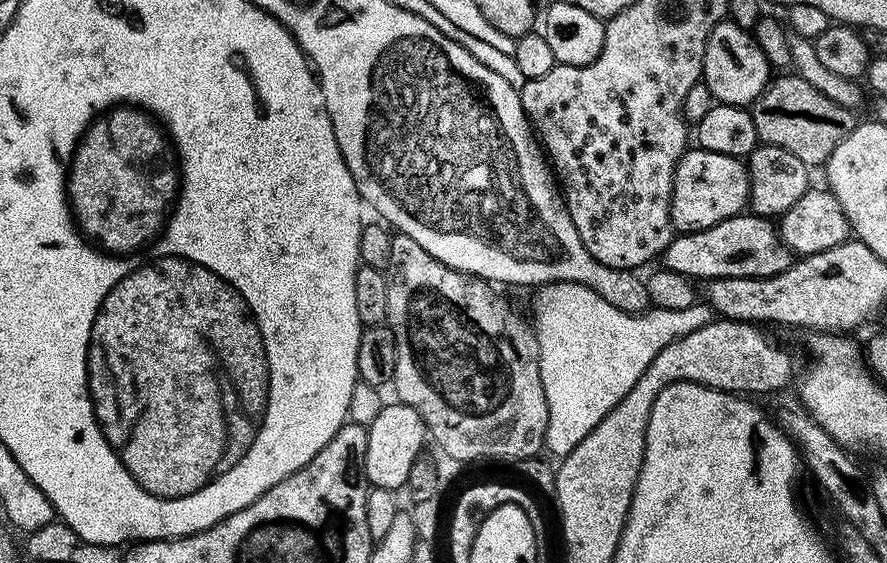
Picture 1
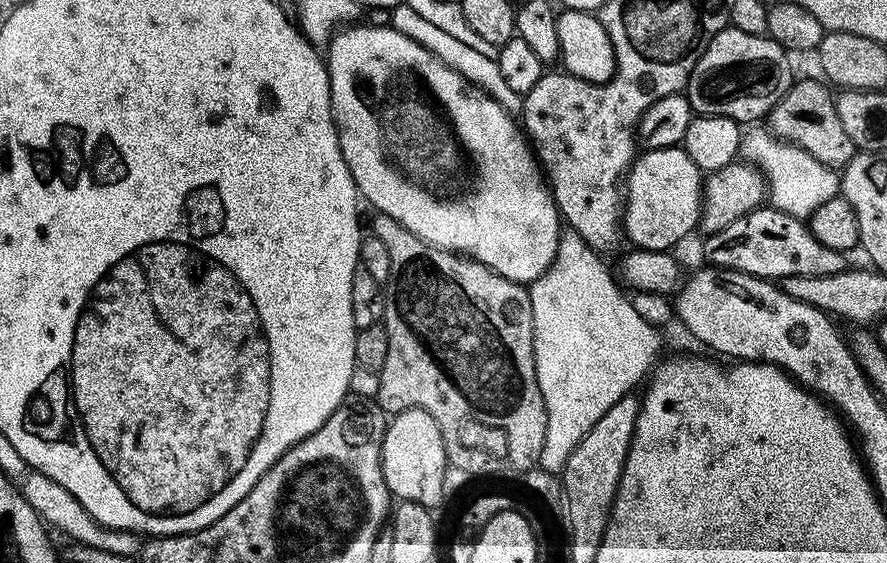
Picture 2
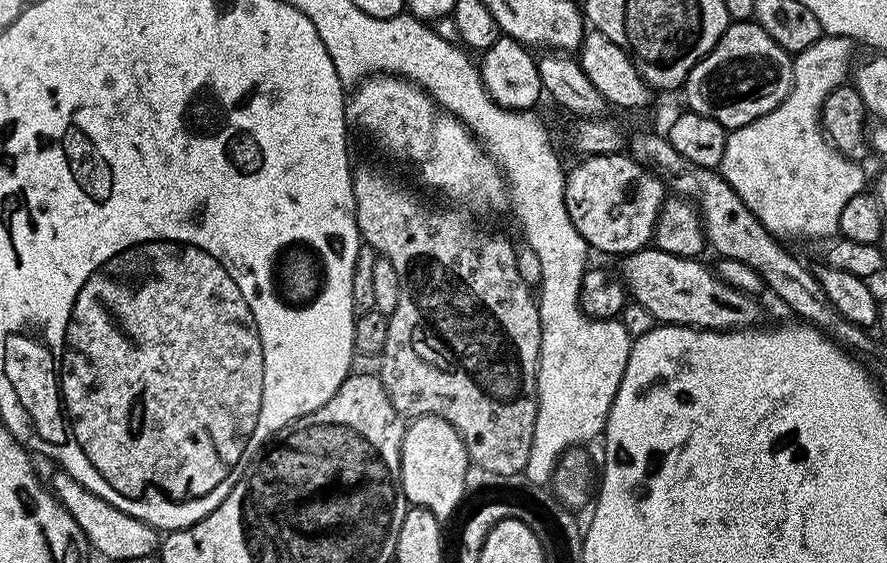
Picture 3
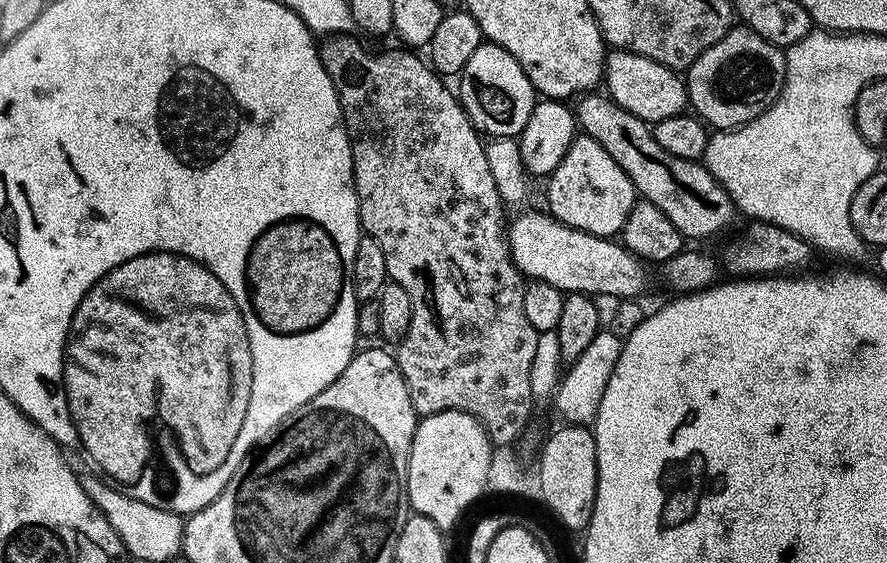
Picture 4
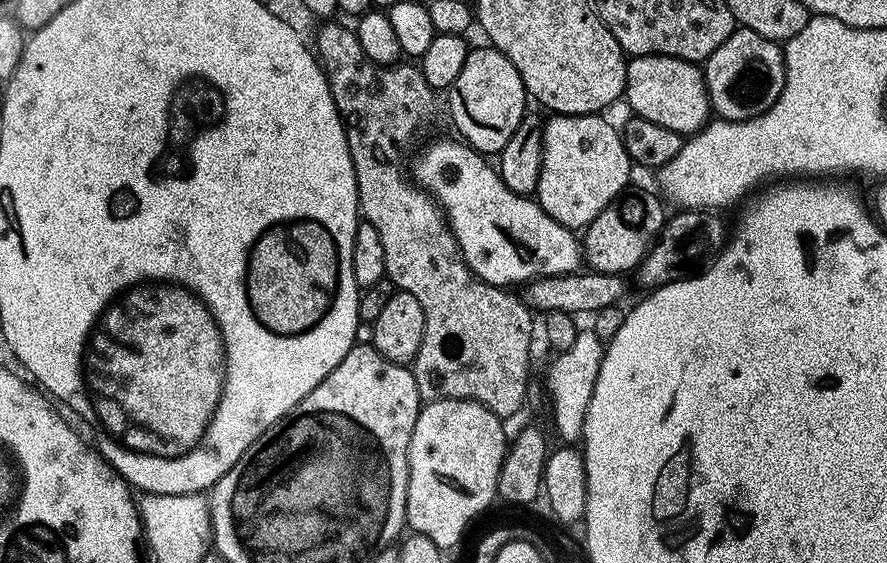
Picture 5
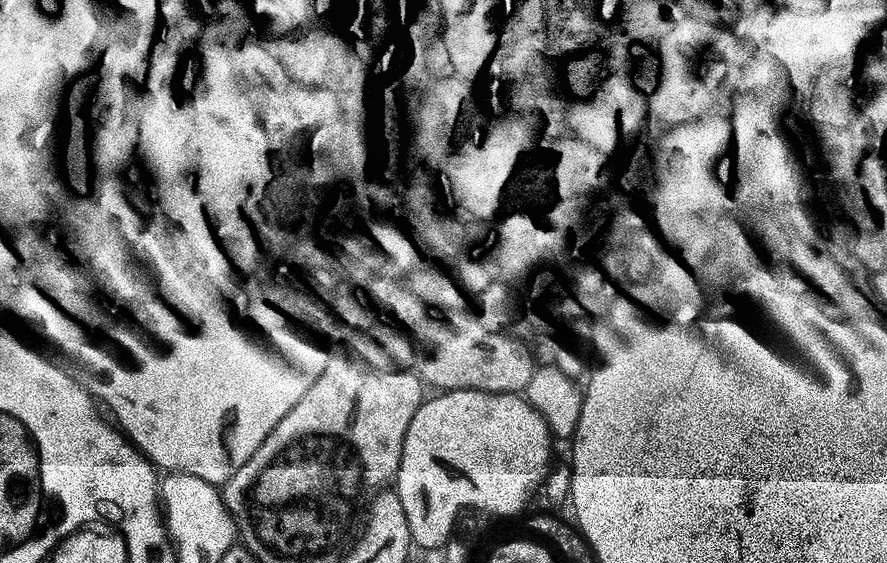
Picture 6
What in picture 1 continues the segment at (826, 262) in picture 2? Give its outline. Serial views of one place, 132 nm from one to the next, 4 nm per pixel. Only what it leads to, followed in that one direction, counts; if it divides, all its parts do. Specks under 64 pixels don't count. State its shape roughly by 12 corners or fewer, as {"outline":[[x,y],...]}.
{"outline":[[771,219],[673,235],[663,267],[701,282],[773,276],[794,256]]}

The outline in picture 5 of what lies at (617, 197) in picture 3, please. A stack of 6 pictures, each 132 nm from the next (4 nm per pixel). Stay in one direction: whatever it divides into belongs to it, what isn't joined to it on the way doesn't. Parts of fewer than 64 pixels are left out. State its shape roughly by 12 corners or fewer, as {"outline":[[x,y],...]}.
{"outline":[[603,115],[547,118],[534,196],[583,230],[634,165]]}

